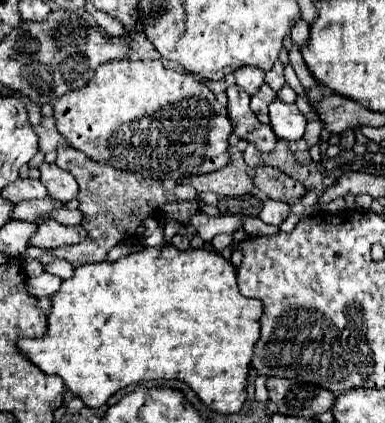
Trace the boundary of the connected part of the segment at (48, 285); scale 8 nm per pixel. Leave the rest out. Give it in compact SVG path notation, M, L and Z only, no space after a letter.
M41 274L37 278L29 278L27 280L27 292L35 298L41 298L41 296L53 296L59 286L61 286L61 278L59 276L53 276L53 274Z

